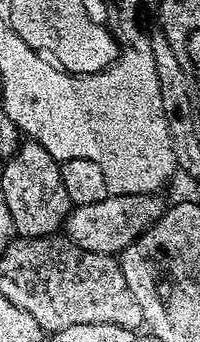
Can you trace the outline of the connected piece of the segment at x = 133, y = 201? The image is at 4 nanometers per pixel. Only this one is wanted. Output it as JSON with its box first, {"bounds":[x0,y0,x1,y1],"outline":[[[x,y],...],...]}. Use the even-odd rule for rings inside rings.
{"bounds":[62,193,166,255],"outline":[[[112,193],[102,203],[75,206],[62,229],[69,241],[86,251],[118,255],[141,237],[164,214],[165,208],[166,201],[156,193]]]}

